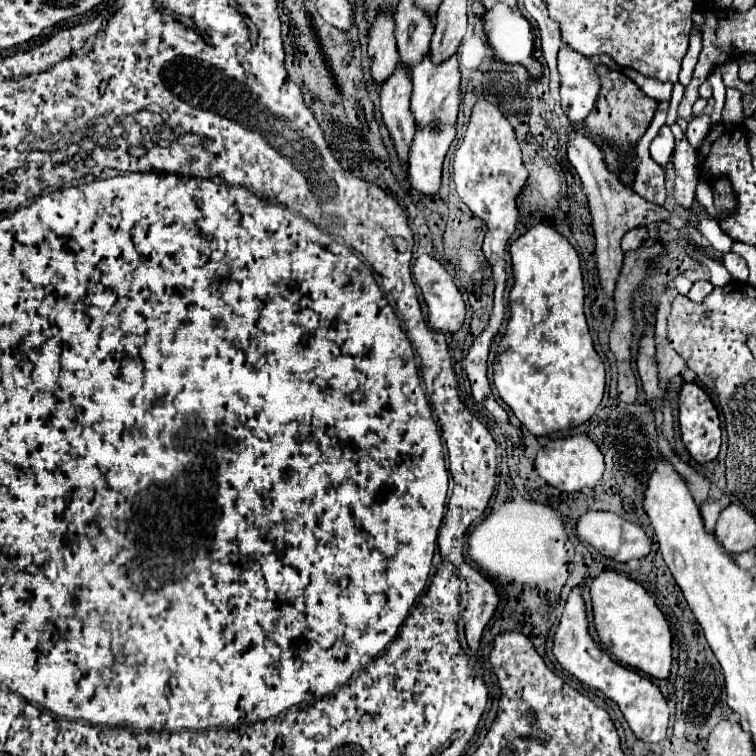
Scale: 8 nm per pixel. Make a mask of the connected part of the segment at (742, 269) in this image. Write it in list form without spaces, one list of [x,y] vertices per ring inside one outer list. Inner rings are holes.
[[[728,253],[728,255],[724,255],[722,259],[724,259],[724,267],[730,271],[732,279],[736,279],[736,281],[746,281],[746,277],[748,277],[748,267],[746,267],[746,261],[744,261],[740,255]]]

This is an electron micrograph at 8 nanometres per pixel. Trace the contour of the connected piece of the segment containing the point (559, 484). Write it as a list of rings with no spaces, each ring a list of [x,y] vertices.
[[[572,435],[572,437],[548,441],[548,445],[538,451],[536,469],[548,485],[566,493],[576,493],[582,491],[584,487],[592,489],[600,481],[604,473],[604,457],[588,435]]]

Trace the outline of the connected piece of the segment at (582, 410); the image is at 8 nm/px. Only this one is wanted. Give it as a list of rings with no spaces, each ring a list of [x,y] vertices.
[[[534,225],[530,231],[526,231],[522,237],[518,237],[512,245],[510,245],[510,255],[512,255],[512,269],[514,269],[514,287],[510,291],[510,321],[508,321],[508,327],[506,327],[506,333],[500,341],[500,347],[498,347],[498,363],[494,365],[492,373],[494,373],[494,387],[500,395],[500,399],[514,411],[514,415],[518,417],[518,421],[536,437],[542,437],[542,435],[550,435],[550,433],[556,433],[556,431],[564,431],[568,427],[576,427],[576,425],[582,425],[586,423],[594,411],[598,409],[600,401],[602,401],[602,395],[604,395],[604,375],[606,375],[606,369],[604,369],[604,363],[602,359],[598,357],[598,353],[594,351],[594,345],[592,345],[592,339],[590,339],[590,333],[588,333],[588,325],[586,325],[586,317],[584,317],[584,311],[582,311],[582,305],[584,305],[584,285],[582,285],[582,271],[580,271],[580,259],[578,259],[578,253],[574,251],[574,247],[568,243],[568,239],[564,239],[556,229],[548,227],[548,225]]]

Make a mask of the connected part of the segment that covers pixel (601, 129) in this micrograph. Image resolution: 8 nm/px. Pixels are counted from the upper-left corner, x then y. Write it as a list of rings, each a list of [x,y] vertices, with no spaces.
[[[598,65],[596,69],[598,69],[600,81],[602,81],[602,89],[600,89],[598,101],[596,101],[594,109],[590,111],[590,115],[586,117],[584,125],[592,135],[600,135],[616,149],[622,149],[624,157],[630,163],[634,163],[634,145],[646,133],[646,129],[656,113],[658,103],[654,99],[650,99],[648,95],[644,95],[640,91],[640,87],[632,79],[628,79],[622,71],[612,71],[606,65]]]

